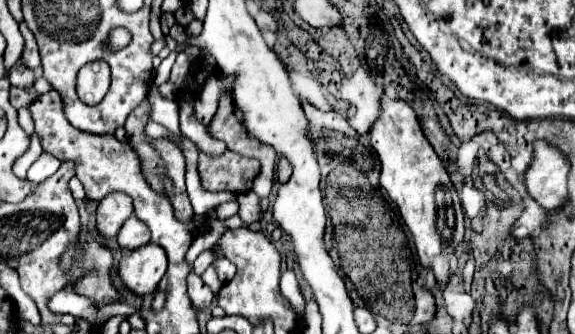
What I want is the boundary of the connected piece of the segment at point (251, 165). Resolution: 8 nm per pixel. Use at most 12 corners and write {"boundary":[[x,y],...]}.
{"boundary":[[198,149],[208,191],[242,195],[260,163],[230,149],[218,157]]}

